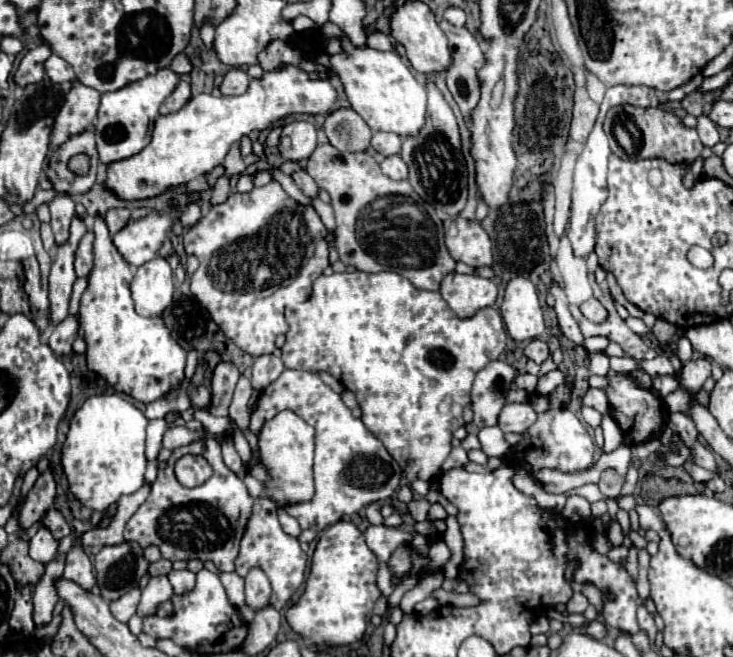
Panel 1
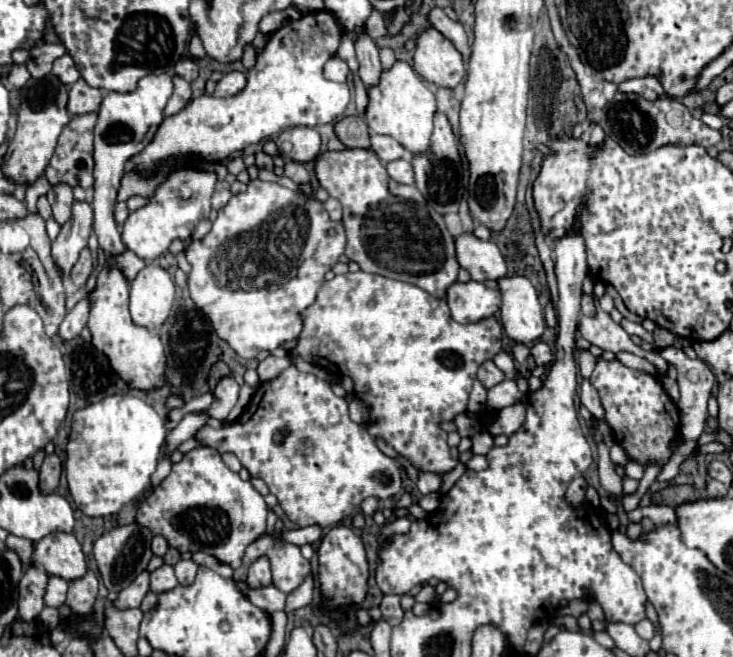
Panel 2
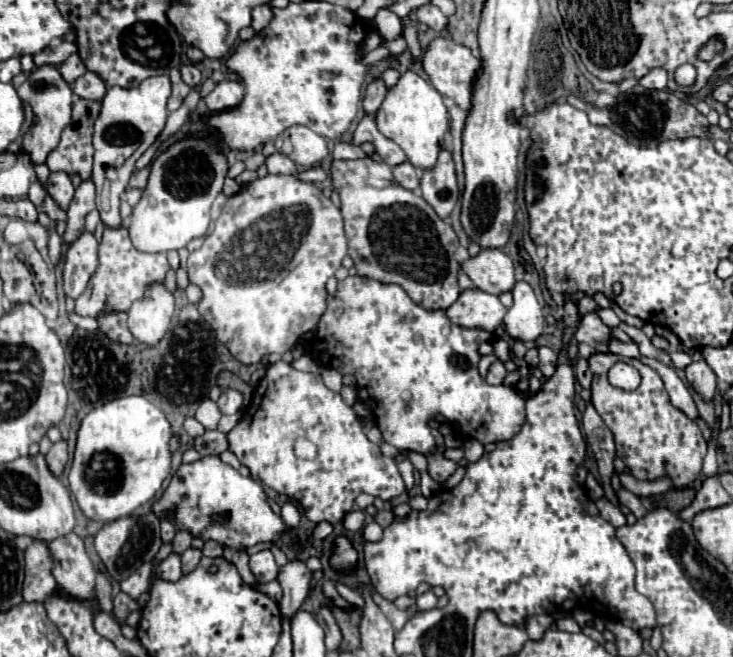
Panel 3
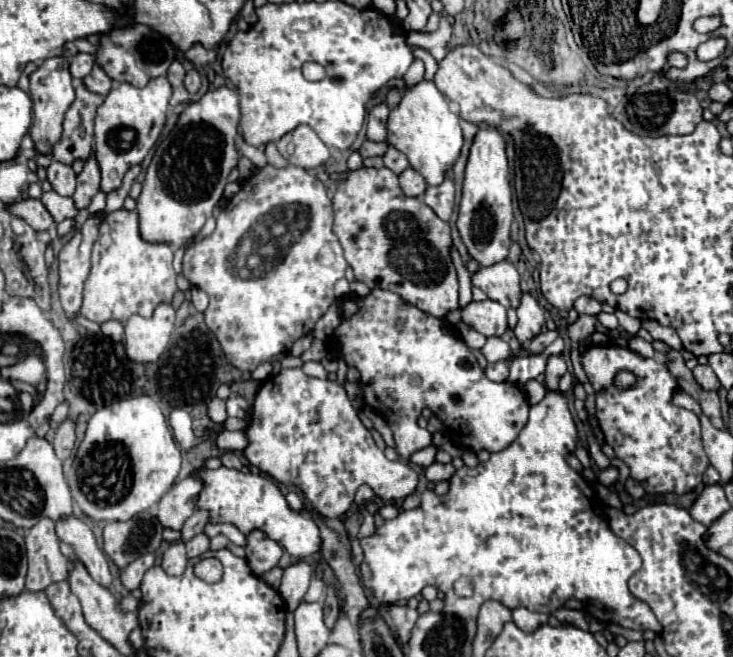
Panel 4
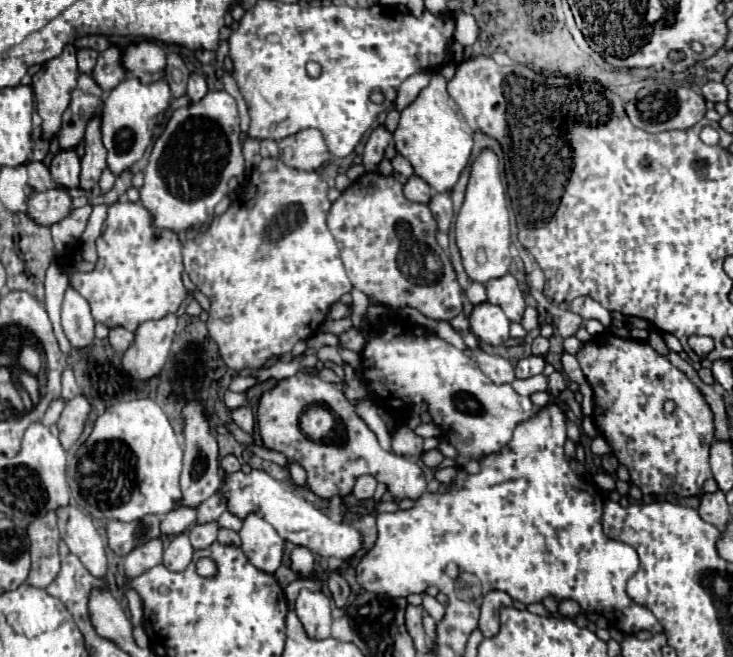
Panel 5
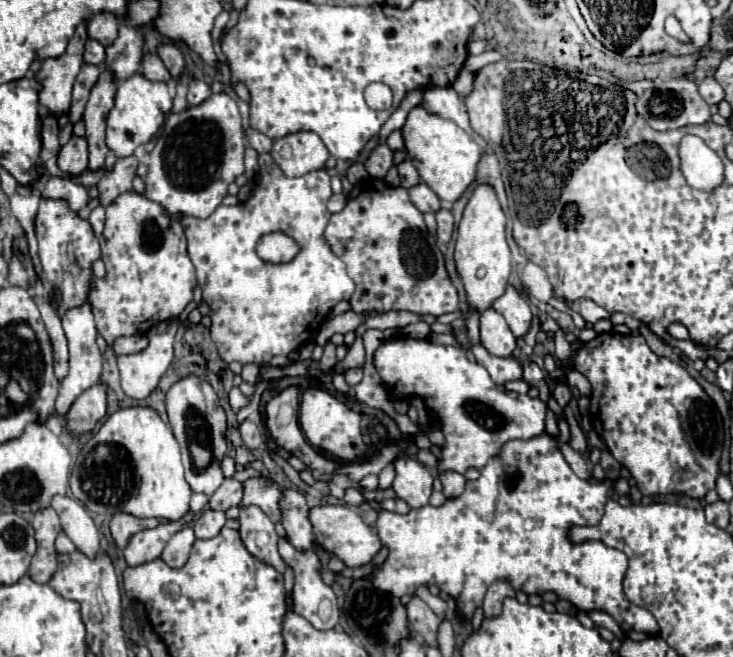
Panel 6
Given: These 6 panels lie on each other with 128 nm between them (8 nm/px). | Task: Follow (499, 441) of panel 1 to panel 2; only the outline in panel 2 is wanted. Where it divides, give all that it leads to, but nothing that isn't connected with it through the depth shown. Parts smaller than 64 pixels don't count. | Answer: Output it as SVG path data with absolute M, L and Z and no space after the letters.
M482 430L472 436L472 442L474 442L474 446L472 446L474 454L488 454L490 448L494 446L494 436L488 430Z

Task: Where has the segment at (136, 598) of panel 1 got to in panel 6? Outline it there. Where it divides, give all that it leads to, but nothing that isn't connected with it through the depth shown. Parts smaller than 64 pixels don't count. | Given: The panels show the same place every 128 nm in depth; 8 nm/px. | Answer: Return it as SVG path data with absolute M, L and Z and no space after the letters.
M188 512L180 522L170 522L170 524L160 524L154 530L144 530L132 536L130 544L124 548L124 558L128 566L140 566L146 562L152 562L160 558L166 542L176 534L184 524L194 519L194 513Z

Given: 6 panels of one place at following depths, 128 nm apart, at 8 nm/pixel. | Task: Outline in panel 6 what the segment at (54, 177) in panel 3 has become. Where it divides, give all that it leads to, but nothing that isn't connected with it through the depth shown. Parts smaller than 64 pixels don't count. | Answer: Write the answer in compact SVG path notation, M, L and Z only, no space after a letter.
M72 136L70 142L60 148L56 164L58 164L58 168L62 172L68 172L72 176L80 176L88 168L88 146L86 146L86 138Z

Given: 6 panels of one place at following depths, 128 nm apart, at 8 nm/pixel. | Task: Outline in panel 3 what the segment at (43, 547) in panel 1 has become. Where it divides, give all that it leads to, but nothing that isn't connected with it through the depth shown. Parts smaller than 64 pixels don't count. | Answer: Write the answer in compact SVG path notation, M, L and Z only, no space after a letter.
M74 532L48 542L52 556L52 574L70 596L80 600L92 600L94 594L94 566L86 554L84 542Z

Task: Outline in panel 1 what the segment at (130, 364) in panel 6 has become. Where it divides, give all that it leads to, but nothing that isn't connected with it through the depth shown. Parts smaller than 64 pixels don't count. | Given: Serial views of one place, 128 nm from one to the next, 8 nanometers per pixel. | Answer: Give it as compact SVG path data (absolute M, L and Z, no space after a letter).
M156 256L142 264L130 284L136 312L142 316L160 316L172 304L172 268L166 258Z

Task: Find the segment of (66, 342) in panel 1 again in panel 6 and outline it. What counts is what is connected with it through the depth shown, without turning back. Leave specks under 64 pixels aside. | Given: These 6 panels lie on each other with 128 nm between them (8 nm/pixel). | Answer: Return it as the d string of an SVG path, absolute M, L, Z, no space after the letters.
M124 192L106 208L106 226L100 236L100 248L102 260L106 264L106 276L92 278L88 288L88 302L96 318L98 334L104 336L108 346L112 346L112 342L120 336L146 334L152 324L178 318L178 314L192 300L196 272L192 268L192 262L188 260L184 230L178 220L172 220L160 204L148 200L146 196Z

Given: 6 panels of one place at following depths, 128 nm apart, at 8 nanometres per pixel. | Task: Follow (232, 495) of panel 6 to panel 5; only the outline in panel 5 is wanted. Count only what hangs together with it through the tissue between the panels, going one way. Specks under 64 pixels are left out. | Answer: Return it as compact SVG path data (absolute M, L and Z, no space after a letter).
M214 494L208 500L204 500L204 504L200 504L198 508L198 516L196 516L196 524L206 524L206 522L214 522L218 520L218 516L226 510L224 498Z

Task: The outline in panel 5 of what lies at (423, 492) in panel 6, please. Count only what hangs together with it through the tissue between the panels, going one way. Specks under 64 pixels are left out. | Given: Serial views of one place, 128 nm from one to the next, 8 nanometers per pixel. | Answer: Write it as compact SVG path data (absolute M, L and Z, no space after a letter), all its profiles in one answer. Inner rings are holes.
M296 372L290 378L280 380L272 390L264 392L258 404L258 430L266 448L276 450L288 458L288 462L298 462L306 470L308 488L322 500L330 500L332 496L348 496L354 488L354 482L362 474L374 476L378 482L386 484L388 492L402 500L412 498L418 500L426 490L426 480L420 466L406 456L396 456L394 452L386 452L380 448L376 434L366 426L366 422L356 414L354 404L350 404L344 396L342 384L324 382L314 374ZM312 404L324 404L330 408L344 426L344 438L334 442L314 442L300 430L300 416Z

